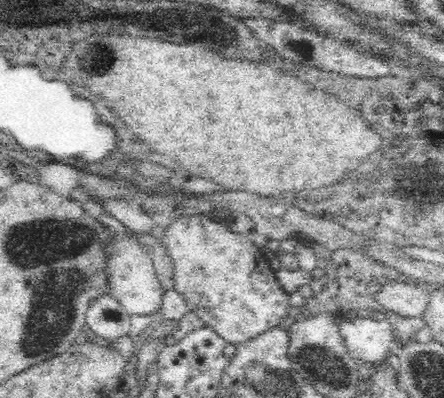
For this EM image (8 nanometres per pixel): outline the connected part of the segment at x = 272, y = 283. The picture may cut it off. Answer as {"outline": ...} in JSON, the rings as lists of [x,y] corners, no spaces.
{"outline":[[[208,213],[174,219],[164,228],[162,242],[167,245],[174,264],[174,289],[186,298],[188,309],[227,342],[249,342],[267,330],[279,326],[289,312],[289,293],[277,281],[276,269],[268,265],[265,252],[246,235],[230,231],[223,220],[211,219]]]}

